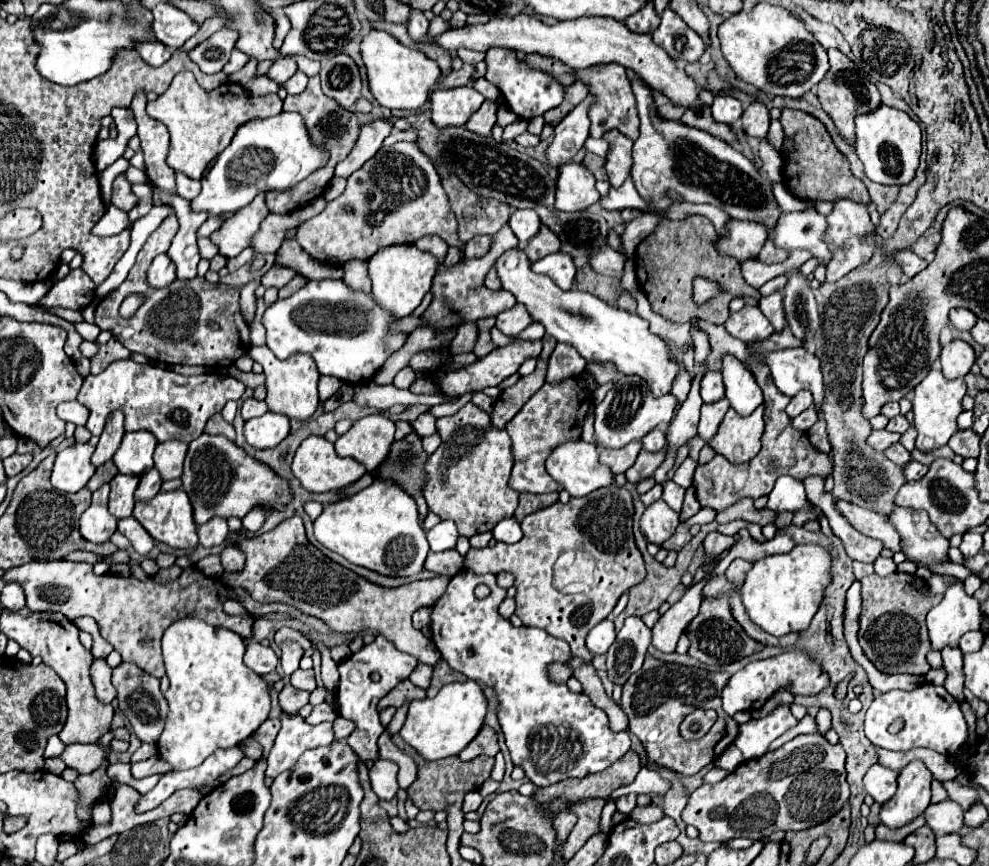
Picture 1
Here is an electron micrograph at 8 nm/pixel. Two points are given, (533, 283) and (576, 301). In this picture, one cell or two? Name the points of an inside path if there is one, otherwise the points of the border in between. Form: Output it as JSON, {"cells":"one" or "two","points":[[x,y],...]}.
{"cells":"one","points":[[552,301]]}

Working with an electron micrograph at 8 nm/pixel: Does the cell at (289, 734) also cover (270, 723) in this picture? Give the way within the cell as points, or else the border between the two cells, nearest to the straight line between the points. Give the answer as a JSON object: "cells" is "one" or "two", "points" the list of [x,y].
{"cells":"two","points":[[265,760],[268,757],[271,748],[273,747],[273,744],[275,743],[277,734],[279,733],[280,718]]}

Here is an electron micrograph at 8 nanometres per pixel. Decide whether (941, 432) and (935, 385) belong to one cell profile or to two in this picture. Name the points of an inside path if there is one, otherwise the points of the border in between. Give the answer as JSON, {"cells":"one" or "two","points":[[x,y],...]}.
{"cells":"one","points":[[939,409]]}

